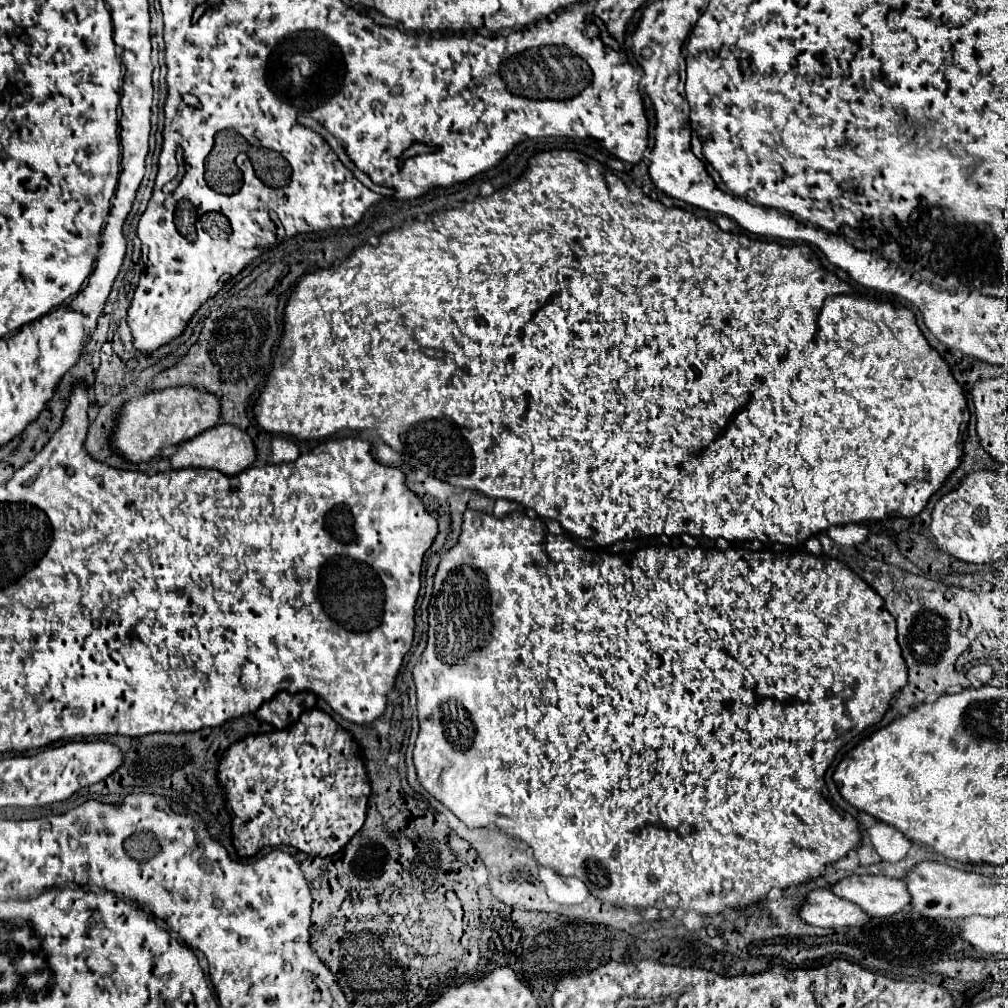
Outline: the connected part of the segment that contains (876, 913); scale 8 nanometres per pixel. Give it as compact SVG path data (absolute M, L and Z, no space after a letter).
M848 876L830 888L836 896L858 904L874 918L886 918L910 906L906 882L886 876Z

